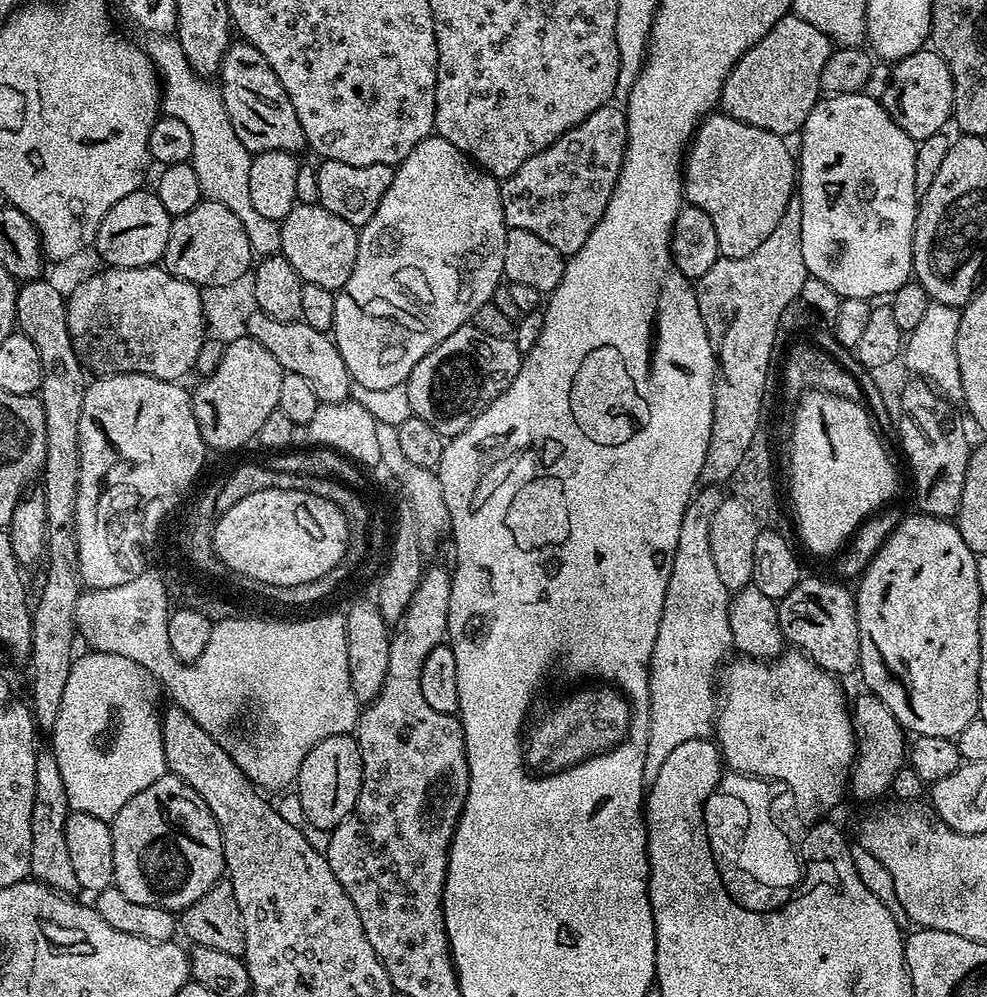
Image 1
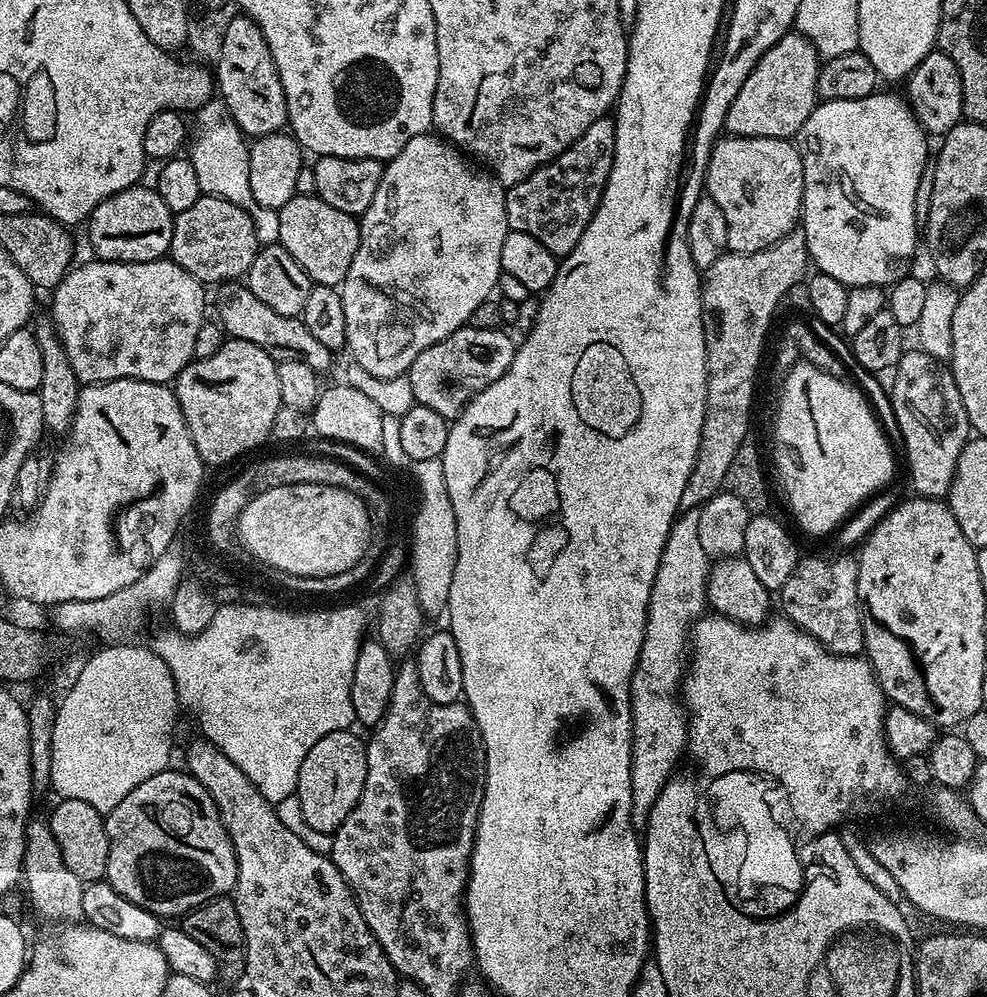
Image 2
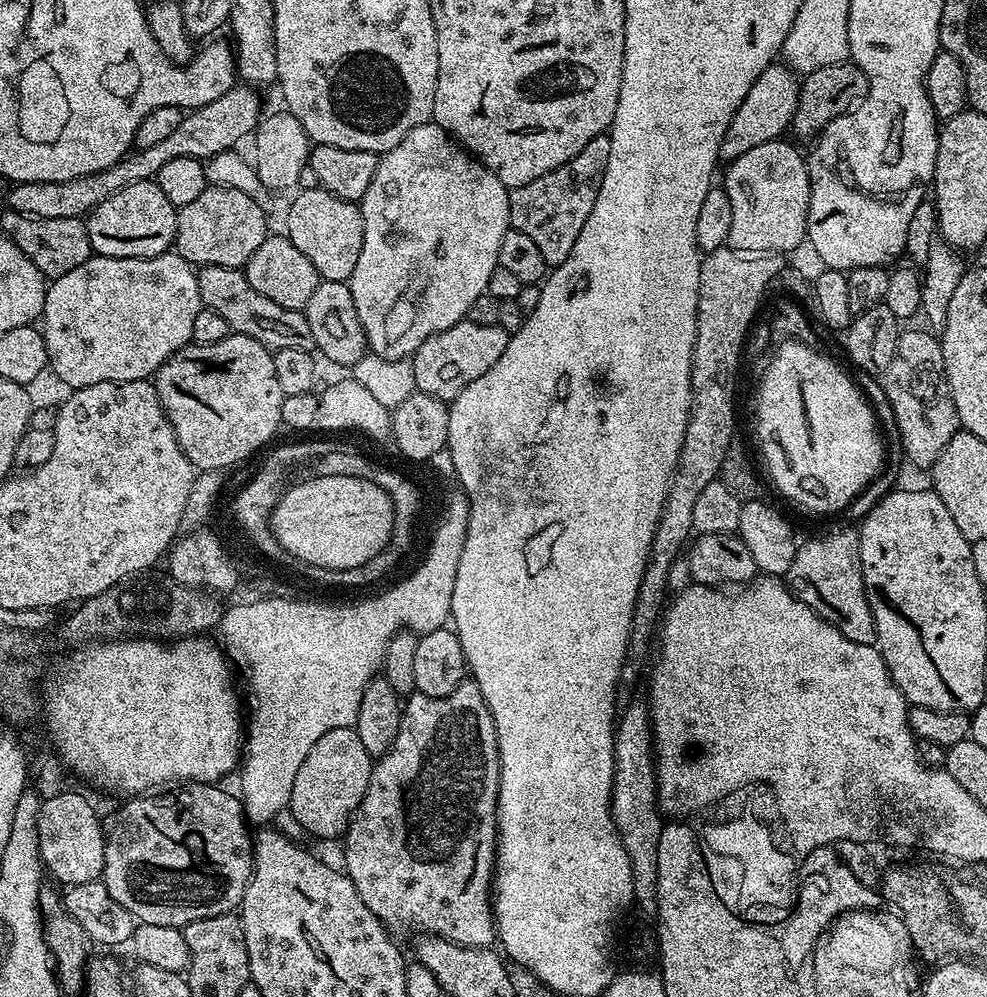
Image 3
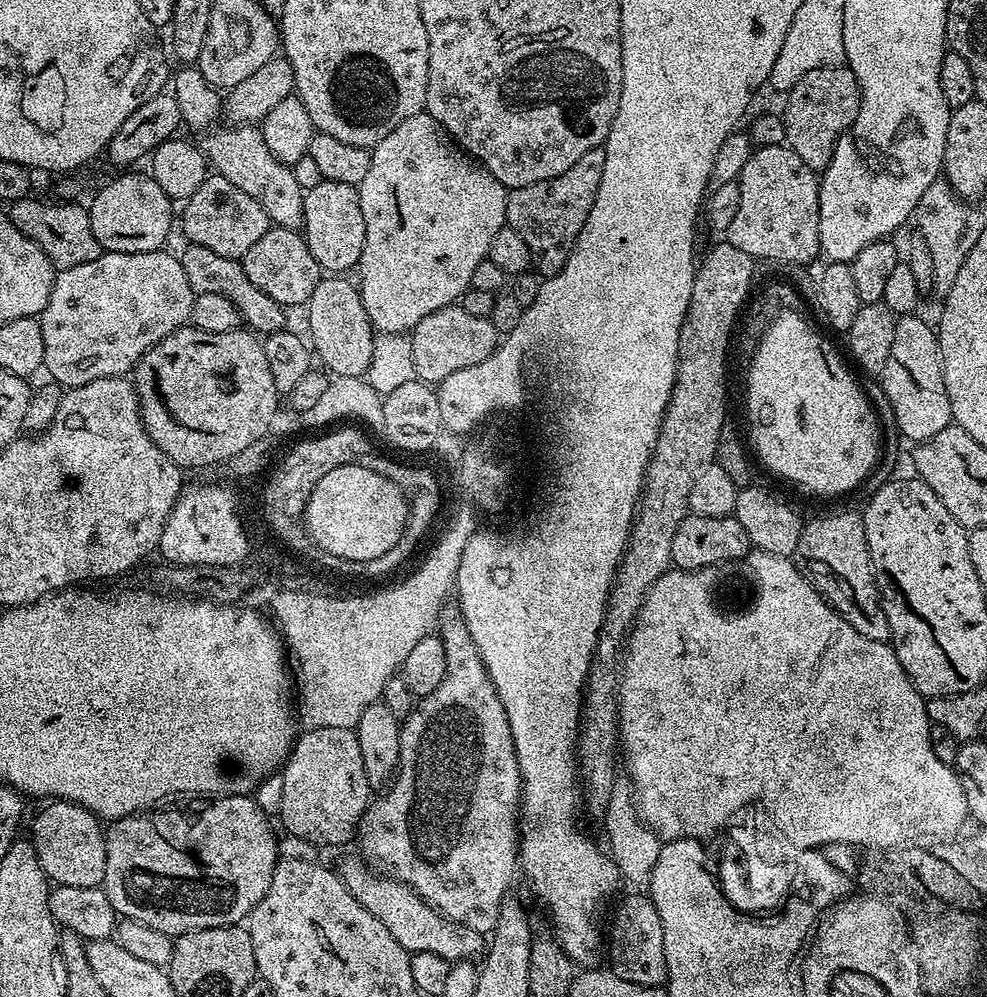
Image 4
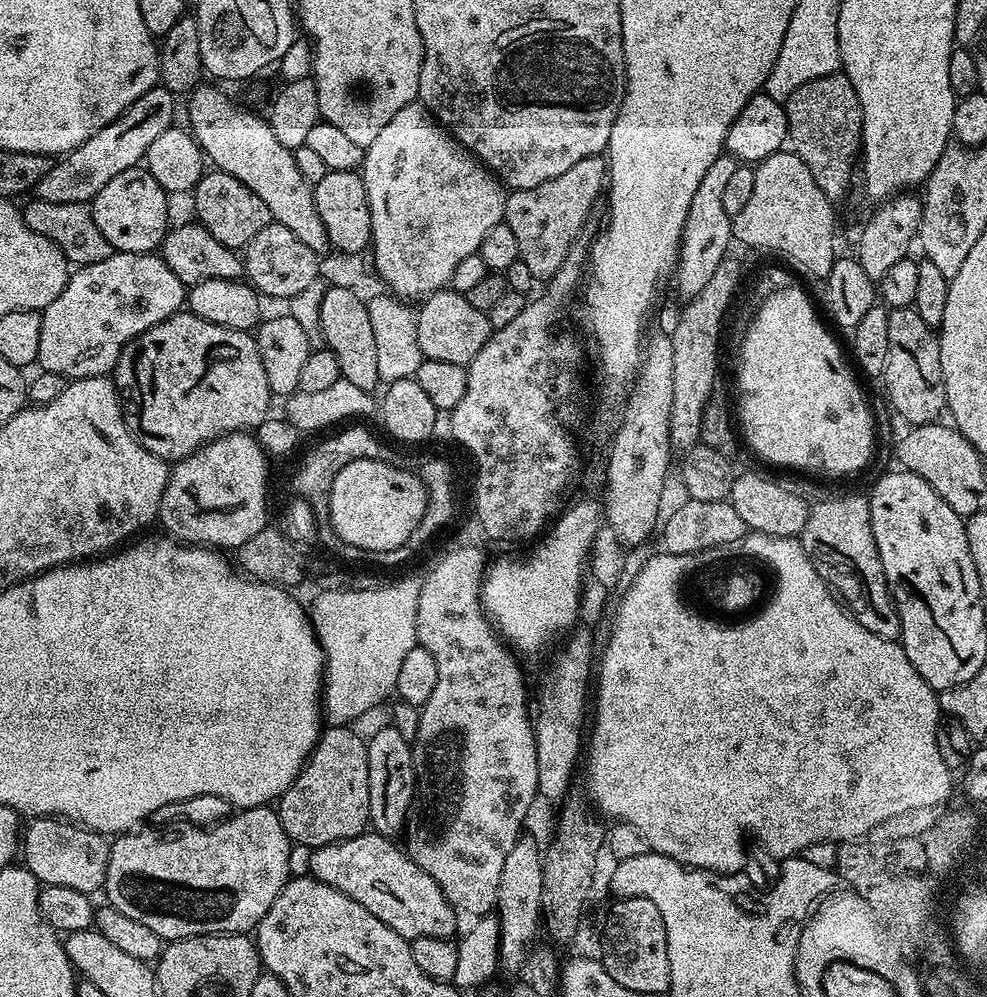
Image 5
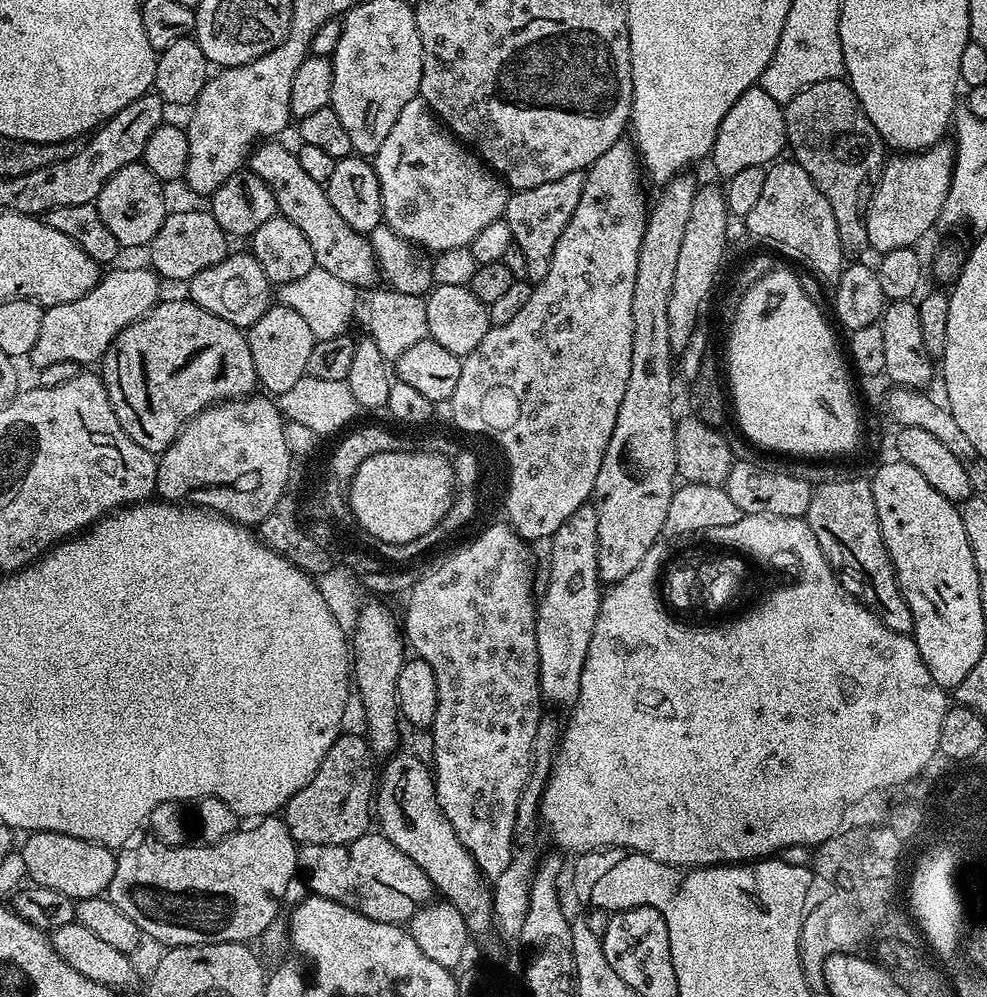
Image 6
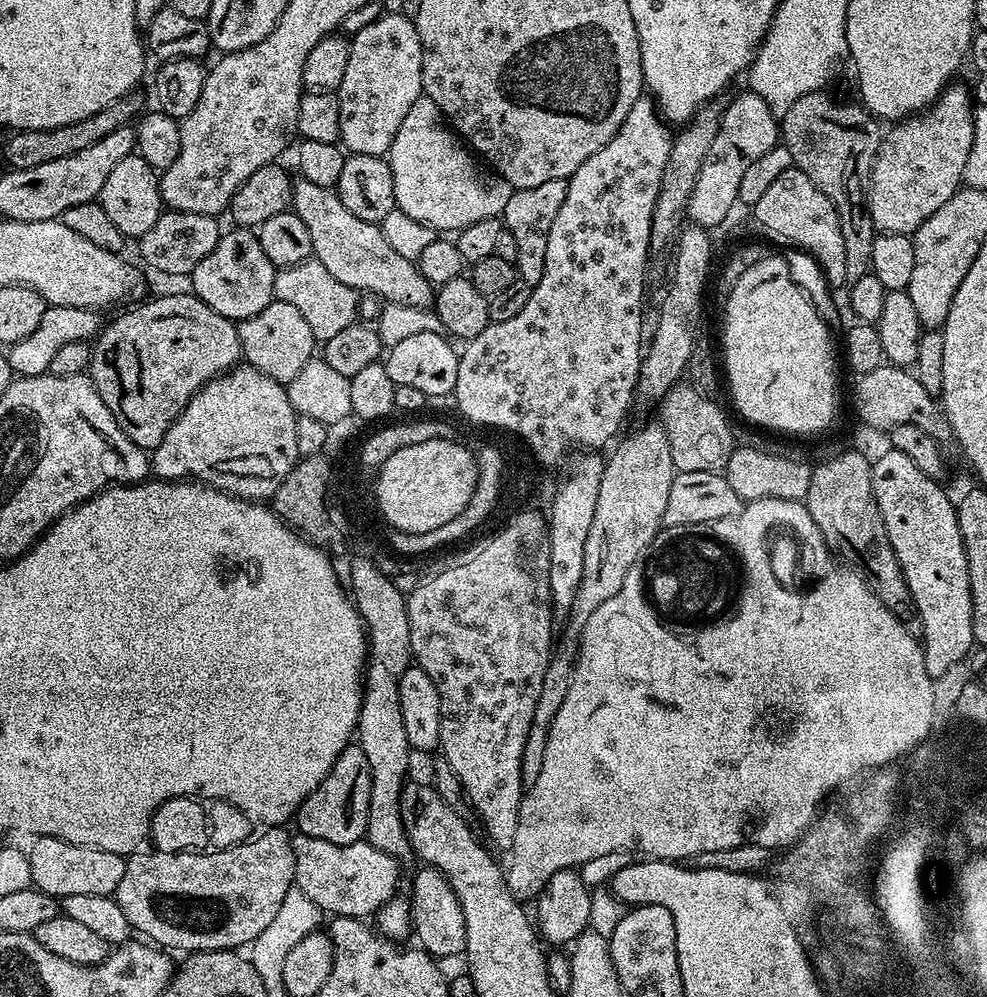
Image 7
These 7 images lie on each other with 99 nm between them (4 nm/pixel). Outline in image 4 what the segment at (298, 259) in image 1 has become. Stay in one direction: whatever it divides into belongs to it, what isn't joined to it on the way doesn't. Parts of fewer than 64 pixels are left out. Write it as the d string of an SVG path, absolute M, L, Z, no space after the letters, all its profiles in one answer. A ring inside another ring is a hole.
M323 179L318 182L318 186L314 186L314 190L304 192L302 235L306 246L310 246L310 254L314 254L314 262L318 262L325 273L348 274L351 268L353 271L359 265L362 246L366 242L366 222L362 222L362 206L357 185Z

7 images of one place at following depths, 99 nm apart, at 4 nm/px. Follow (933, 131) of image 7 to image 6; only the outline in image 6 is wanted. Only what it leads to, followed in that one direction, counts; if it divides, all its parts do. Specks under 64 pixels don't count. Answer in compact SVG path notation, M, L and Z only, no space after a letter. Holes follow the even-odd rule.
M941 142L922 152L893 157L885 163L866 209L868 248L876 254L919 245L919 240L932 227L937 227L950 186L956 150L951 143Z

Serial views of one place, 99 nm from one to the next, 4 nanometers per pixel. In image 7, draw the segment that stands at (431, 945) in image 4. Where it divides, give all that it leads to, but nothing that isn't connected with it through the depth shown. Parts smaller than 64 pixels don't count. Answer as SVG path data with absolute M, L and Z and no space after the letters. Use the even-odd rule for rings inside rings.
M299 834L292 836L294 850L295 887L302 890L314 902L318 902L321 913L332 912L333 917L354 916L368 918L376 913L388 900L397 895L400 884L400 868L397 857L378 850L367 839L355 840L352 844L335 844L322 838L310 838Z

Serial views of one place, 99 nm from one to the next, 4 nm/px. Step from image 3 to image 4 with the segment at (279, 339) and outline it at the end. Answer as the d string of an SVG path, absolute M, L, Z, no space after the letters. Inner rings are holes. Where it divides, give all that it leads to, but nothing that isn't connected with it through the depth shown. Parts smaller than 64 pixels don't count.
M188 244L185 249L185 252L179 253L180 265L182 270L186 270L186 282L190 282L196 296L206 294L225 296L238 310L241 321L253 333L267 334L285 331L285 309L278 302L274 302L274 298L262 294L262 290L258 290L254 286L254 282L250 282L250 278L246 278L246 270L240 260L222 258L222 254L214 254L214 250L206 250L206 246L197 244Z

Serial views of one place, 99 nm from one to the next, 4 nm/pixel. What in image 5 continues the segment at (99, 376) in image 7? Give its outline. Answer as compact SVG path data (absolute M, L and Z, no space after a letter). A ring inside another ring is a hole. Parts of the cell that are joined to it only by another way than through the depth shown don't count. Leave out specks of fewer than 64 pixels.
M187 310L176 312L169 320L130 341L116 363L114 383L120 393L126 426L140 445L165 462L184 460L203 444L227 436L229 432L259 428L263 420L269 419L268 407L274 403L255 335L251 331L206 322Z

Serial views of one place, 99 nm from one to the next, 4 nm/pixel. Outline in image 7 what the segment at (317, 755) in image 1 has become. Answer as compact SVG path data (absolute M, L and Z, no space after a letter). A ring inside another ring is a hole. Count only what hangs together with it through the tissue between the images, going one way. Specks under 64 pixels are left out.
M353 742L342 750L334 762L330 774L322 778L318 790L314 790L300 803L294 817L299 835L322 838L335 844L352 844L365 839L368 830L370 806L370 762L362 754L359 743Z

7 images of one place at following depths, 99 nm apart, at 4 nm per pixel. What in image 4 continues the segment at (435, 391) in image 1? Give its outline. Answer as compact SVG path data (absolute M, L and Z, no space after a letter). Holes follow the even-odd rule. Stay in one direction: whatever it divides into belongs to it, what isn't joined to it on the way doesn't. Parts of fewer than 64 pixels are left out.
M459 306L434 310L434 314L426 314L418 326L414 326L410 333L413 346L414 370L417 377L431 386L441 384L450 374L458 370L466 370L466 366L478 366L485 358L496 349L498 333L489 318L474 318L474 314L466 314Z

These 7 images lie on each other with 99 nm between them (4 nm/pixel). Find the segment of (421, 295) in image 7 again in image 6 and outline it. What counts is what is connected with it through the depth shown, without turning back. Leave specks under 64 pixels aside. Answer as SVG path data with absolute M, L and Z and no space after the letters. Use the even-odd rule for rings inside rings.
M271 140L259 143L249 156L249 171L258 174L270 186L276 198L277 213L294 222L294 226L298 226L298 230L302 230L304 237L310 241L310 247L314 249L316 267L329 271L334 277L357 289L371 289L378 271L371 239L365 233L356 232L346 226L346 222L339 217L338 210L330 206L327 189L314 178L308 177L295 153L280 142Z

